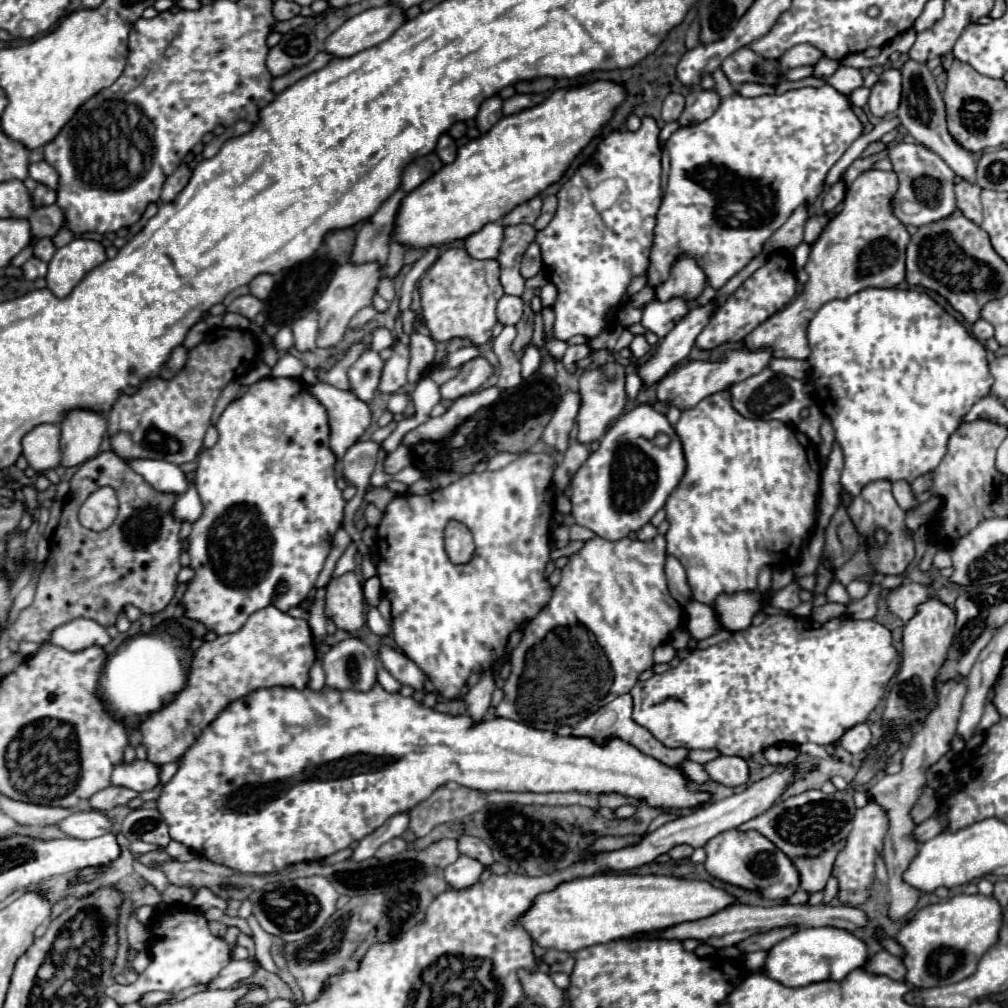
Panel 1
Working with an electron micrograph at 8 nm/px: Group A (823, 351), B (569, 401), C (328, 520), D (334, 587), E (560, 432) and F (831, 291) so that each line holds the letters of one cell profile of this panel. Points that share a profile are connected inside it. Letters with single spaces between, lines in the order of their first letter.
A
B E
C
D
F

